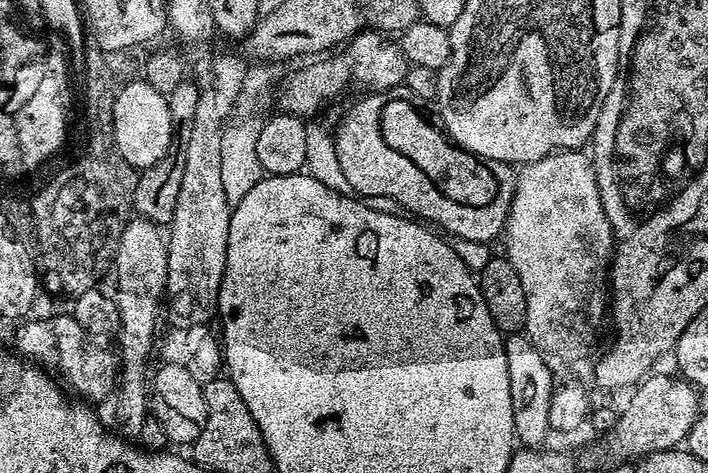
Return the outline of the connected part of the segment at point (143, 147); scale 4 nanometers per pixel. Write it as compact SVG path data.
M133 78L114 98L113 140L119 155L132 168L143 170L169 155L174 125L168 97L150 86L143 78Z

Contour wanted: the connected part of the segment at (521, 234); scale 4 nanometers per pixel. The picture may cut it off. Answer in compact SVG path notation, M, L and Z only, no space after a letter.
M565 150L552 152L546 158L542 158L533 164L525 164L519 169L516 178L516 189L512 195L512 205L508 211L508 220L504 224L502 241L508 247L506 259L512 263L514 270L518 270L518 278L522 278L522 290L526 290L526 336L540 350L549 357L561 356L564 360L572 360L575 356L584 356L592 348L596 340L596 331L606 324L606 313L610 308L610 265L614 255L614 241L612 239L612 227L602 210L602 198L596 181L596 168L591 159L583 151Z

